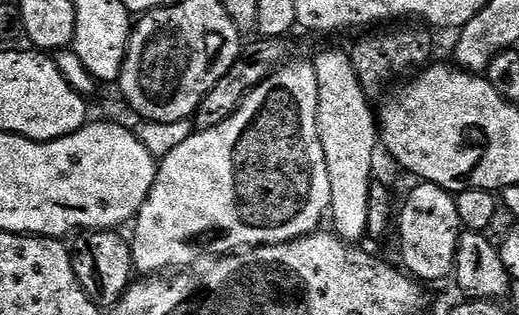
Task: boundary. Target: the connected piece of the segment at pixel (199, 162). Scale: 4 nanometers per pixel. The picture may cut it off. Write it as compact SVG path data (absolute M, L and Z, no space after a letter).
M290 59L264 78L224 123L194 131L184 143L161 158L156 183L133 226L135 270L142 275L181 270L187 264L186 241L194 241L213 229L226 233L234 247L275 245L307 237L309 233L319 232L321 225L318 224L330 212L331 195L328 163L318 134L318 84L314 63L310 59Z

